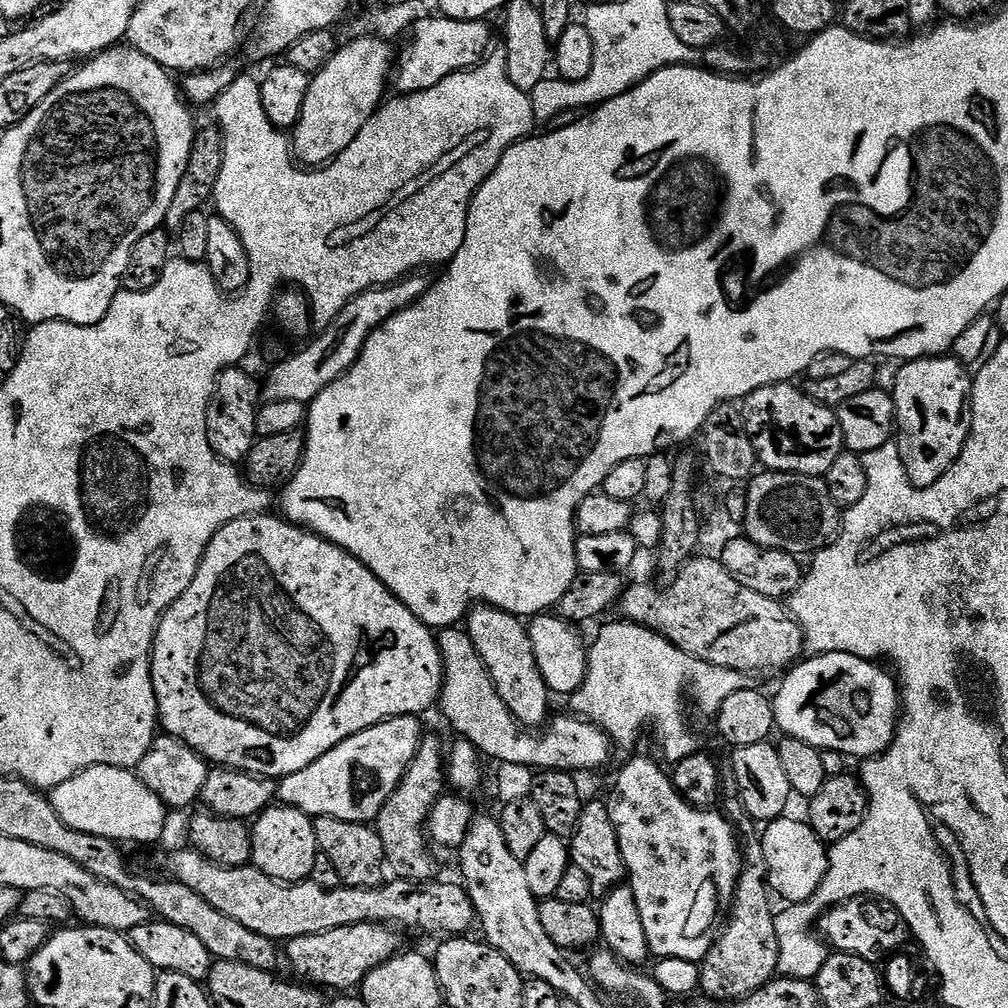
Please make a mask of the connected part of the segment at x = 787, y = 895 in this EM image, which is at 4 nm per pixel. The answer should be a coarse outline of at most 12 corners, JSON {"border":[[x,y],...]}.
{"border":[[805,819],[762,832],[769,889],[785,903],[813,896],[827,845]]}

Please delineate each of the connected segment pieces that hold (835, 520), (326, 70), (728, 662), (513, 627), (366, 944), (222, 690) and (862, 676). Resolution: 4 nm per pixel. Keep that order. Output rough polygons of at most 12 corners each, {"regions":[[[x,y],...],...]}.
{"regions":[[[764,470],[743,535],[800,558],[840,534],[819,476]],[[341,43],[311,77],[290,143],[331,164],[370,122],[394,72],[393,45]],[[697,555],[621,617],[696,660],[783,673],[805,655],[781,601]],[[481,604],[466,630],[498,698],[528,730],[550,693],[528,624]],[[338,926],[287,941],[293,977],[356,990],[401,951],[395,927]],[[283,515],[208,543],[158,724],[283,778],[437,703],[433,629]],[[854,654],[809,655],[772,705],[785,737],[882,756],[898,680]]]}

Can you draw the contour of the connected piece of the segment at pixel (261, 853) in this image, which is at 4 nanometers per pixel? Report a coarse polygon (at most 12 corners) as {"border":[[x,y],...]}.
{"border":[[277,803],[251,825],[251,867],[284,884],[309,879],[312,821]]}

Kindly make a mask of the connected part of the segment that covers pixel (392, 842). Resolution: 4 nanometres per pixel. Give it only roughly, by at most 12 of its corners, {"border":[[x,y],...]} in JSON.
{"border":[[421,739],[374,821],[387,867],[428,882],[426,825],[445,792],[446,748]]}

